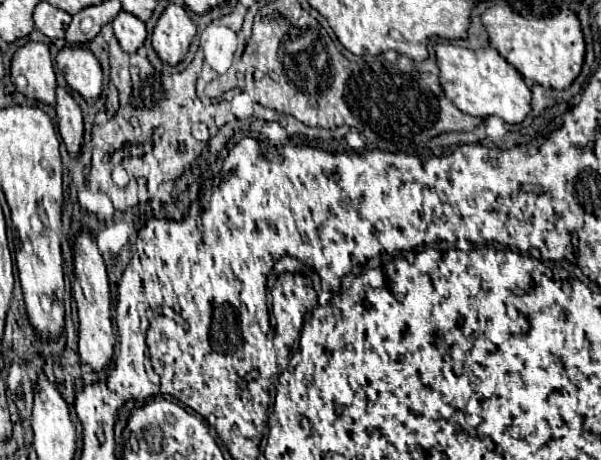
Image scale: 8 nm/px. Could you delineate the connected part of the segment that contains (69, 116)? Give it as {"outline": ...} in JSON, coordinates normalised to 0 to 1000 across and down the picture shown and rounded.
{"outline":[[[95,191],[95,274],[98,291],[115,326],[115,335],[128,335],[138,304],[138,252],[131,226],[108,191]]]}

